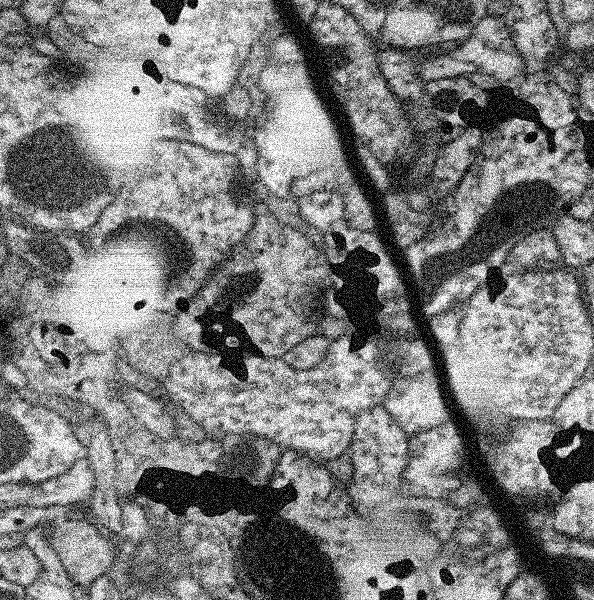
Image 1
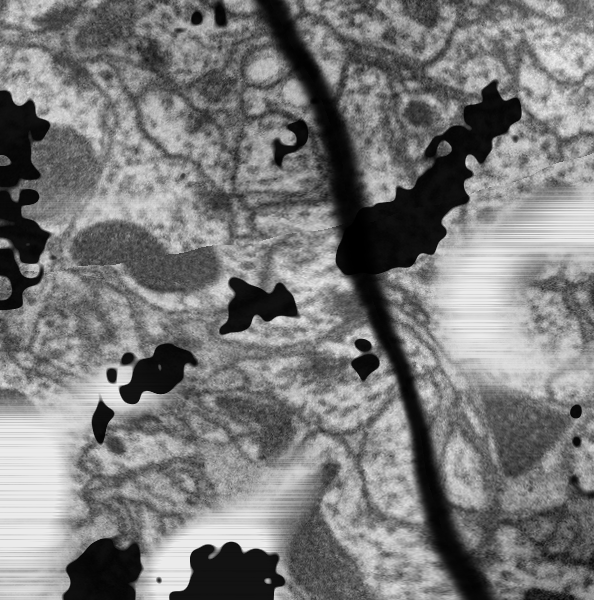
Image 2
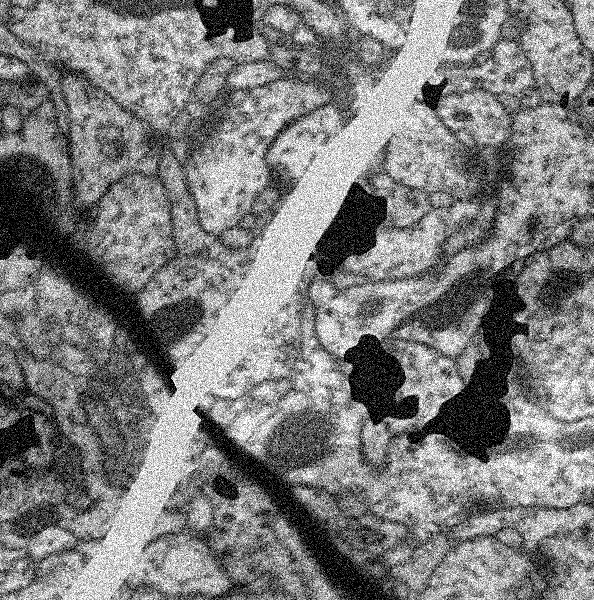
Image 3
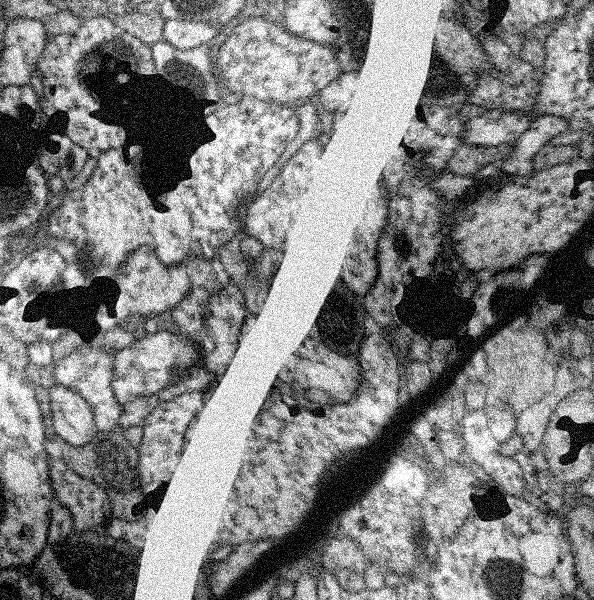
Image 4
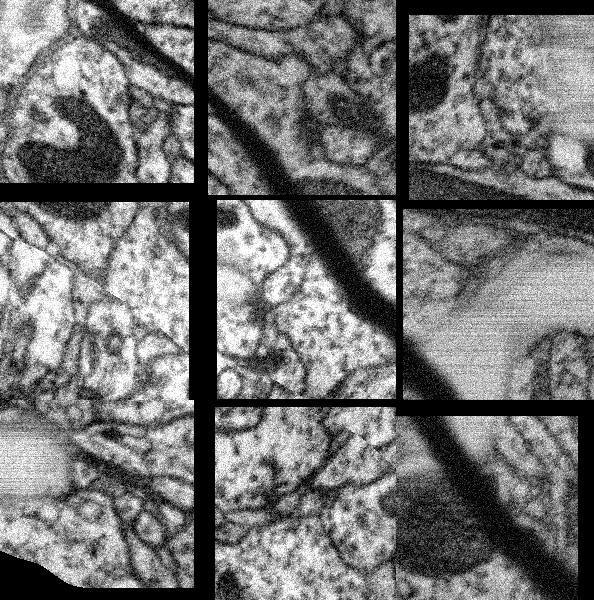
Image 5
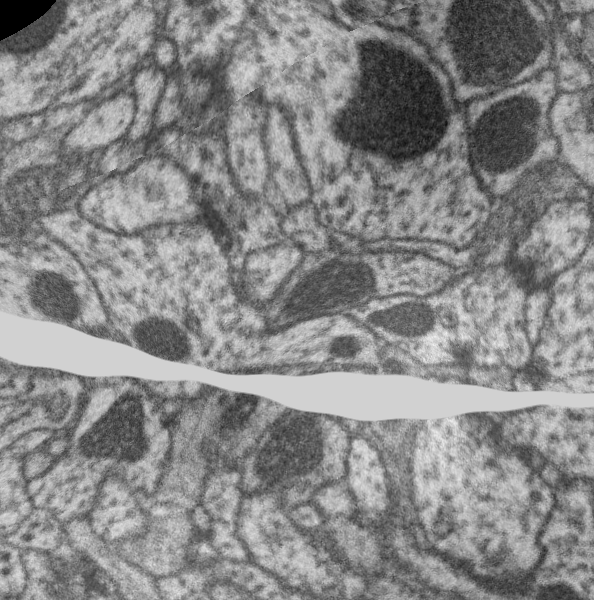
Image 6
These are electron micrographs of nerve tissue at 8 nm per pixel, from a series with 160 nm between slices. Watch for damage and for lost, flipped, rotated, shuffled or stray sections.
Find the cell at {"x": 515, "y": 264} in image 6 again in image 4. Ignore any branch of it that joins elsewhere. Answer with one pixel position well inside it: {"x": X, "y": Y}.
{"x": 308, "y": 13}

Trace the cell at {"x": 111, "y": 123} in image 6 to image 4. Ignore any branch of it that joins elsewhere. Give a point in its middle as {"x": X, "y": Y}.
{"x": 73, "y": 421}

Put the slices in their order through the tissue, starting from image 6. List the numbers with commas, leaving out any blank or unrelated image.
6, 4, 2, 1, 3, 5

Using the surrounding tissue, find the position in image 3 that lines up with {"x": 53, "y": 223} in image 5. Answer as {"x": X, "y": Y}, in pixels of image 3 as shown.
{"x": 574, "y": 238}

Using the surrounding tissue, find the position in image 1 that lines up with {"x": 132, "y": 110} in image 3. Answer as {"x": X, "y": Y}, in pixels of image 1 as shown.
{"x": 189, "y": 82}

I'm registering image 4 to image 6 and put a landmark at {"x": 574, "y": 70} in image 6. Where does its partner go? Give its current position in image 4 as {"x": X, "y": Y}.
{"x": 156, "y": 15}

